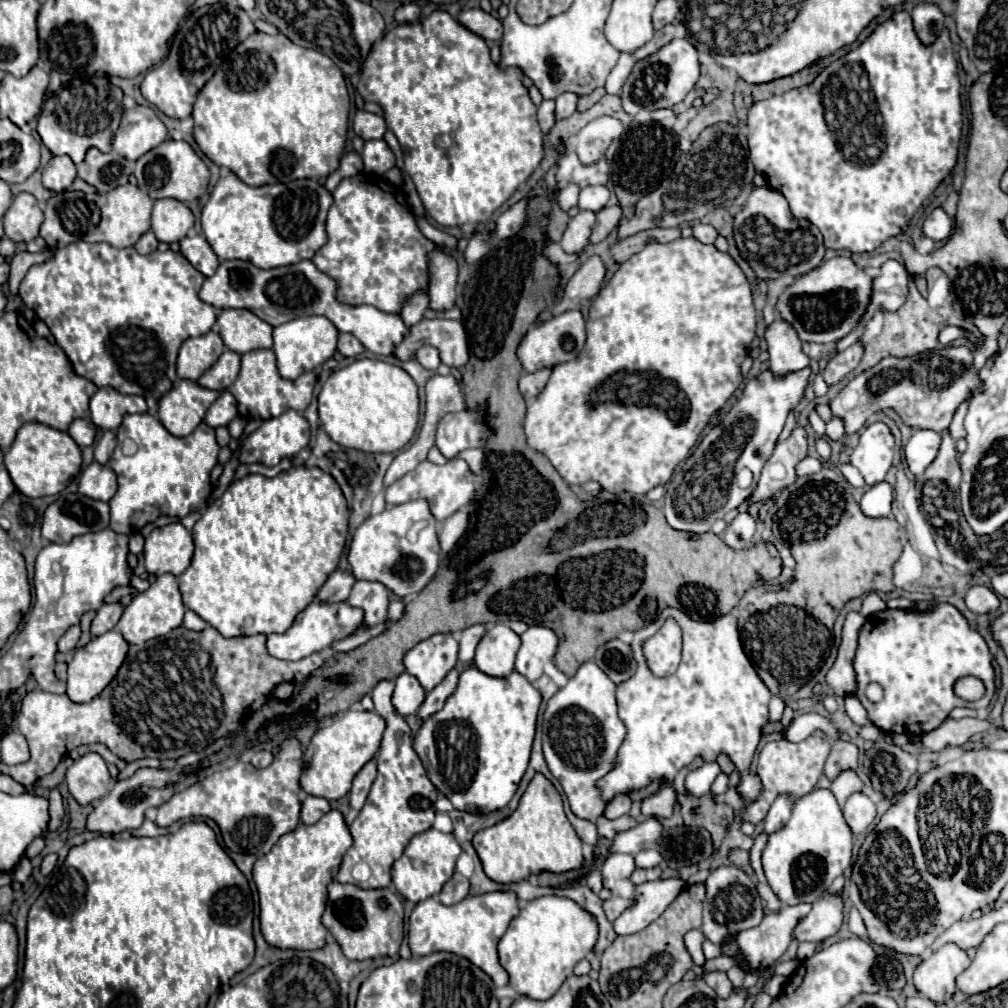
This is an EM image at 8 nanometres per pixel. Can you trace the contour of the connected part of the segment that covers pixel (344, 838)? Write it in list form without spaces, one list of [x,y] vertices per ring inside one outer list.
[[[331,810],[317,824],[299,824],[297,830],[281,836],[271,852],[255,862],[253,880],[259,890],[261,932],[271,946],[281,950],[317,950],[327,944],[327,928],[321,924],[327,884],[335,878],[351,842],[341,812]]]

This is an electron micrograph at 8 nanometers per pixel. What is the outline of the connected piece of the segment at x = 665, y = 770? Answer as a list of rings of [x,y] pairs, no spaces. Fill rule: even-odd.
[[[665,608],[647,628],[633,632],[631,648],[637,660],[637,672],[617,686],[619,718],[627,726],[627,736],[619,748],[619,766],[599,780],[603,800],[609,802],[615,794],[639,790],[653,778],[661,780],[665,776],[673,780],[695,756],[713,762],[719,754],[725,754],[739,772],[737,794],[745,804],[755,802],[761,794],[761,778],[751,772],[751,762],[761,730],[769,722],[767,706],[771,692],[743,652],[735,616],[727,614],[713,622],[697,622],[675,608]],[[667,618],[675,618],[683,630],[683,658],[673,676],[657,678],[645,664],[641,644],[645,644]]]

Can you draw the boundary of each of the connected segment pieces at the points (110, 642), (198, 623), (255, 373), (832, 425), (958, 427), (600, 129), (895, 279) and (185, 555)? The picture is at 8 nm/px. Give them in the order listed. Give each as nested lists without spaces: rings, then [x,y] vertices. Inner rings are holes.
[[[109,630],[101,636],[91,638],[91,642],[83,648],[77,648],[73,654],[73,660],[69,662],[69,676],[67,676],[67,696],[69,700],[83,704],[93,700],[93,696],[99,696],[103,688],[115,678],[117,668],[123,664],[127,658],[129,644],[117,630]]]
[[[187,610],[187,612],[185,612],[185,622],[183,622],[183,626],[189,628],[189,630],[197,630],[197,632],[201,632],[201,630],[207,628],[207,622],[205,622],[203,618],[199,618],[193,610]]]
[[[251,350],[241,356],[241,372],[229,390],[237,398],[239,414],[245,420],[269,420],[287,410],[303,412],[311,402],[315,380],[315,372],[305,372],[295,380],[285,380],[277,372],[275,354],[271,350]]]
[[[831,418],[831,422],[827,424],[827,438],[829,440],[843,440],[845,438],[845,430],[843,430],[843,422],[837,418]]]
[[[967,398],[959,408],[957,408],[957,412],[955,412],[955,416],[953,416],[953,420],[951,420],[951,426],[949,426],[949,432],[951,432],[951,436],[955,438],[955,440],[959,440],[959,438],[963,438],[965,436],[965,428],[963,428],[963,418],[965,418],[965,414],[967,414],[967,408],[969,408],[969,402],[971,402],[971,398]]]
[[[601,116],[601,118],[589,122],[575,136],[573,150],[585,166],[597,164],[597,160],[601,160],[605,156],[611,142],[621,136],[621,132],[623,132],[623,126],[619,120],[609,118],[609,116]]]
[[[887,260],[881,266],[881,274],[873,280],[873,292],[869,306],[861,318],[861,324],[867,324],[877,310],[887,310],[887,312],[897,312],[909,294],[909,274],[903,264],[897,260]]]
[[[169,524],[155,528],[145,540],[145,568],[153,576],[173,574],[181,576],[193,556],[193,540],[183,524]]]

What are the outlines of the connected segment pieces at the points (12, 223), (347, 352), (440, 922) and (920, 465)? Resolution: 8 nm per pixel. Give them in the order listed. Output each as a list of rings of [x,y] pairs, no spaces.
[[[23,192],[13,198],[11,208],[1,220],[7,238],[11,238],[13,242],[29,242],[39,234],[39,226],[43,224],[43,212],[39,210],[35,196]]]
[[[339,334],[339,344],[337,344],[337,350],[339,350],[343,356],[355,358],[355,356],[359,356],[365,348],[361,346],[361,342],[359,342],[353,334]]]
[[[489,892],[481,896],[467,896],[455,906],[445,906],[437,898],[427,898],[419,902],[409,916],[409,950],[415,958],[433,952],[453,952],[457,956],[465,956],[469,962],[477,964],[477,968],[481,968],[487,976],[491,976],[495,986],[505,986],[509,982],[509,976],[499,964],[497,942],[517,914],[517,896],[513,892]]]
[[[915,430],[905,446],[905,460],[915,476],[921,476],[925,468],[935,460],[941,444],[941,436],[931,430]]]

